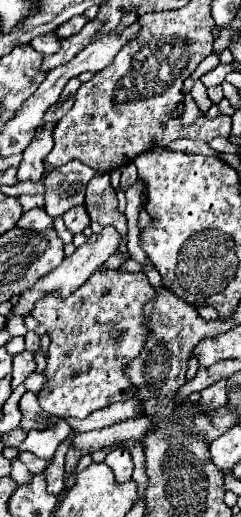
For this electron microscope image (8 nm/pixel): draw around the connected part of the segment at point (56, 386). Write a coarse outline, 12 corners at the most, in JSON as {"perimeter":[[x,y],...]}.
{"perimeter":[[99,270],[31,316],[51,338],[39,406],[85,418],[137,390],[143,272]]}

